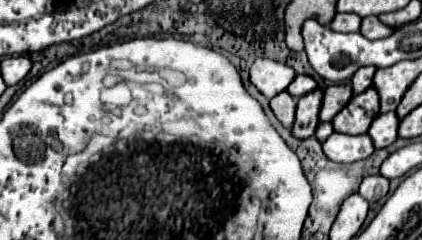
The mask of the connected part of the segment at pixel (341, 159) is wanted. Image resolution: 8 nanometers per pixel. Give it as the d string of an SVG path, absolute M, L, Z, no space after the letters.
M334 132L324 144L324 154L338 164L352 164L358 160L368 158L374 152L372 140L368 138L368 134L360 134L360 136L348 136L348 134L340 134Z

